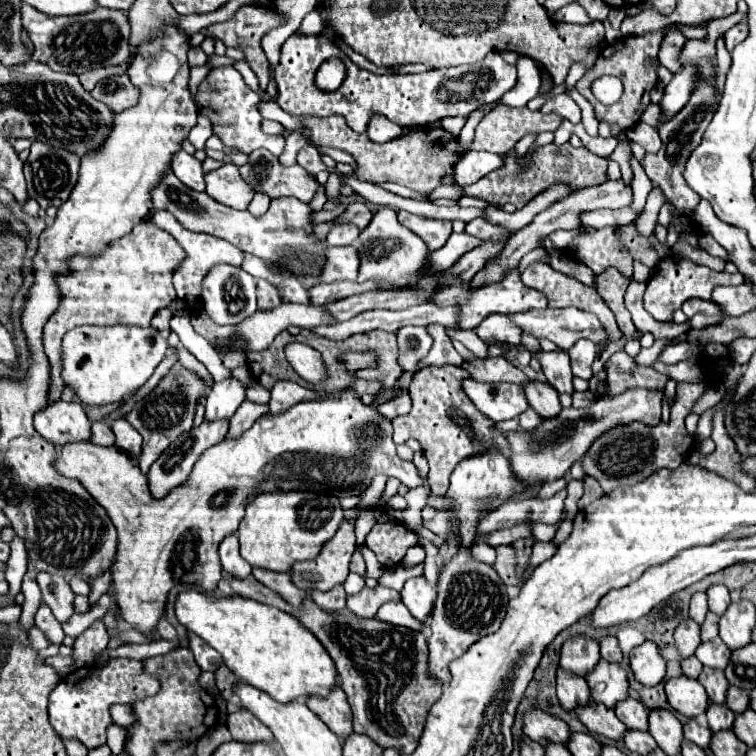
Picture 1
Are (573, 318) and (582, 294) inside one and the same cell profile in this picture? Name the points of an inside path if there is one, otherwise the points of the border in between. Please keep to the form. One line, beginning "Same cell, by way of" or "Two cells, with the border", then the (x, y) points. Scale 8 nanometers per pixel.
Two cells, with the border (547, 306), (553, 308), (576, 307), (576, 309), (593, 313), (604, 326), (606, 334), (604, 344)

